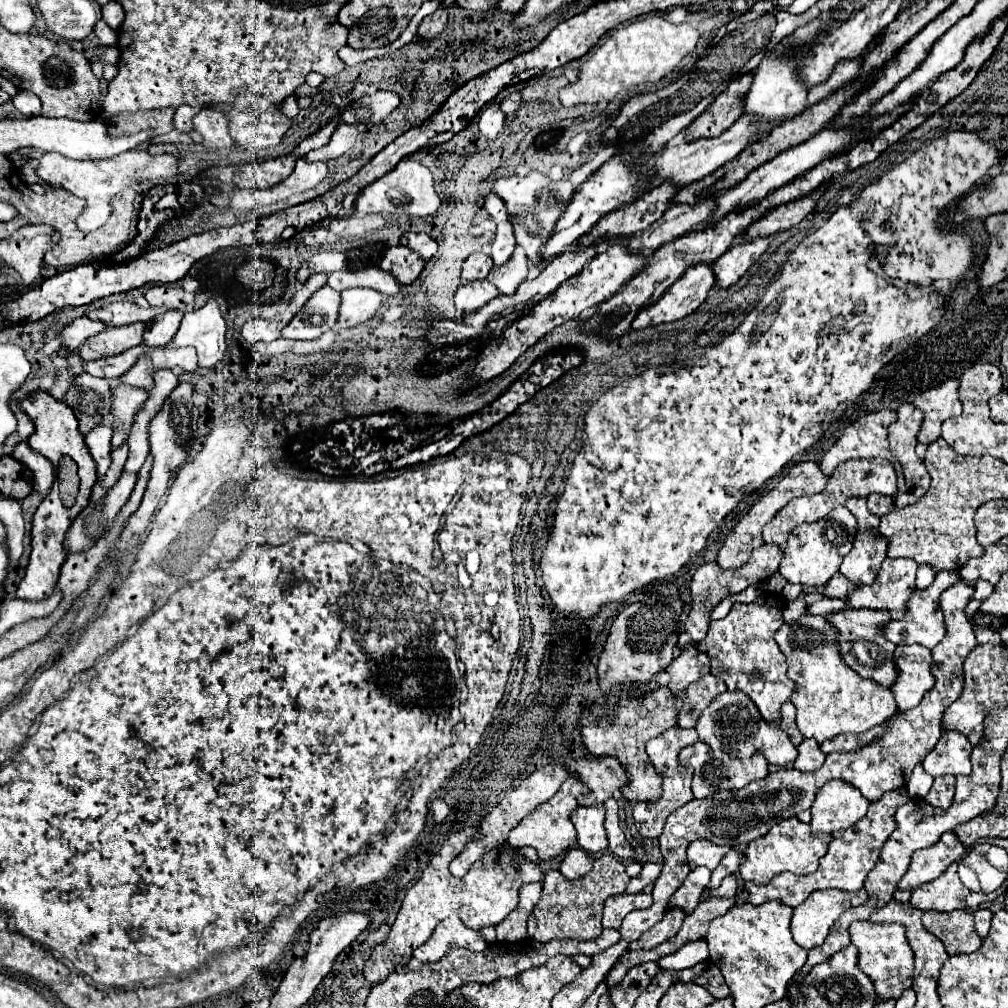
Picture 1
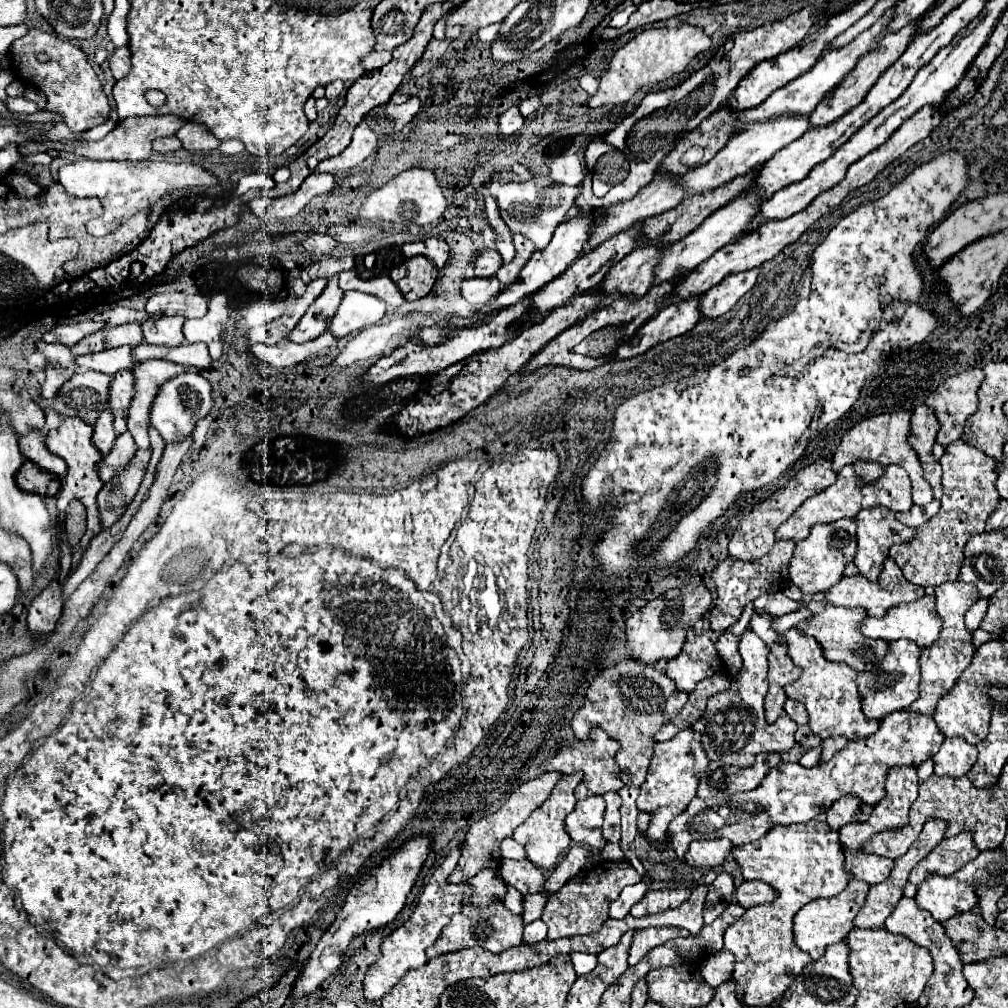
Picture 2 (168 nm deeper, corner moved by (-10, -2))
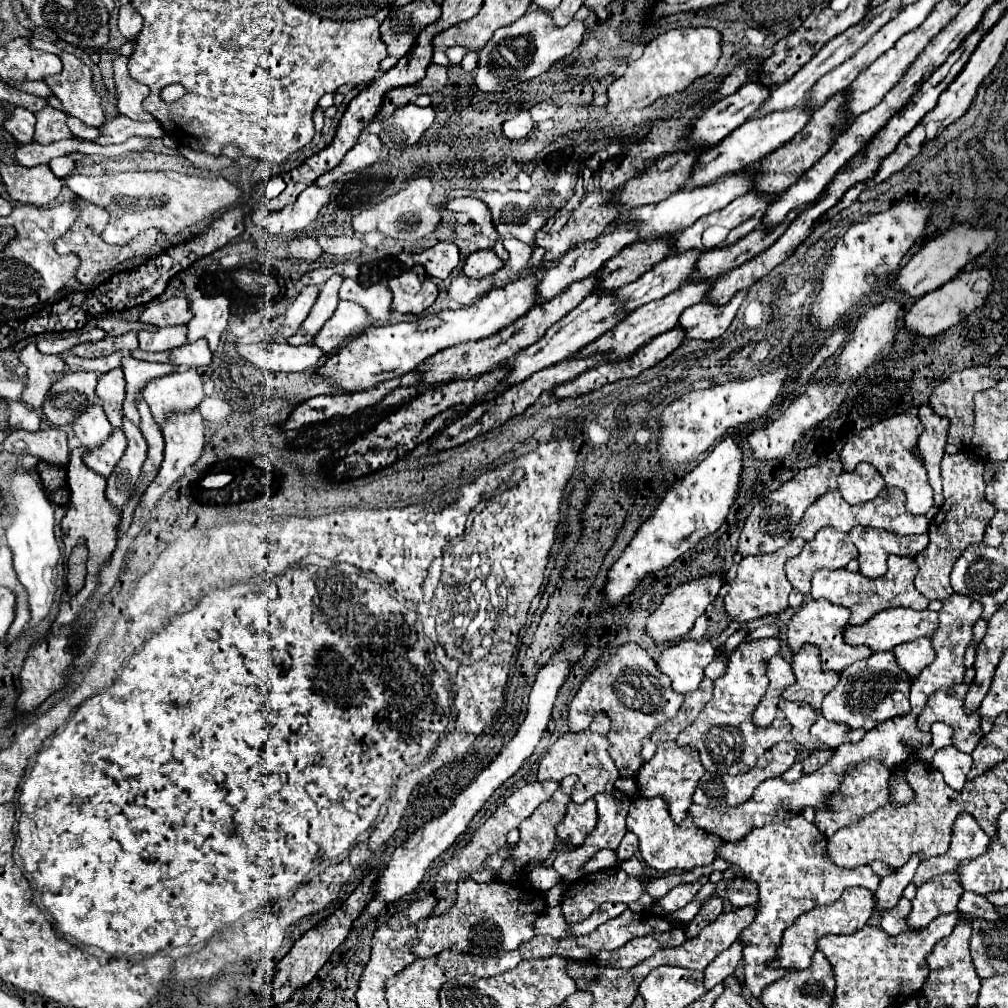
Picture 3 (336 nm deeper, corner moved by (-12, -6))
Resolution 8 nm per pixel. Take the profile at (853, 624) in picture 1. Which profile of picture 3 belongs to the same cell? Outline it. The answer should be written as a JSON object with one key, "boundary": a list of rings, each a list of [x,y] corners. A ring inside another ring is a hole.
{"boundary":[[[818,599],[818,601],[810,601],[806,605],[802,605],[802,609],[790,619],[788,623],[788,645],[792,647],[792,651],[798,651],[804,643],[814,643],[820,647],[820,657],[822,657],[822,667],[826,671],[842,671],[848,665],[852,665],[854,661],[862,661],[868,659],[872,655],[872,651],[868,647],[854,647],[848,645],[844,641],[844,629],[848,627],[848,619],[850,613],[846,607],[840,605],[832,605],[830,601]]]}

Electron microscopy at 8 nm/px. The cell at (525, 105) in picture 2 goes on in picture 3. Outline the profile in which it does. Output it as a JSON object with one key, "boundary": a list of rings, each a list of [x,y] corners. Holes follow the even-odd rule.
{"boundary":[[[542,101],[542,103],[536,103],[534,107],[530,107],[530,117],[532,117],[536,123],[554,117],[554,113],[556,113],[556,105],[552,105],[550,101]]]}

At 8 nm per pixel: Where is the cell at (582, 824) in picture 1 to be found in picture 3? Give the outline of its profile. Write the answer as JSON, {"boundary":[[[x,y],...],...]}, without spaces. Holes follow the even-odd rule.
{"boundary":[[[588,799],[584,805],[576,805],[570,801],[564,821],[556,825],[556,833],[562,841],[578,847],[592,833],[592,829],[596,827],[596,821],[598,821],[598,815],[596,815],[594,799]]]}

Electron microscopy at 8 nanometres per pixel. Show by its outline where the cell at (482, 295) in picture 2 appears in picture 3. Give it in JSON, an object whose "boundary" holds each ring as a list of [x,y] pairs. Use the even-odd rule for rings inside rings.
{"boundary":[[[456,277],[448,287],[448,295],[450,295],[450,299],[458,301],[460,305],[472,305],[480,297],[486,295],[490,285],[492,285],[492,277],[484,277],[484,279]]]}

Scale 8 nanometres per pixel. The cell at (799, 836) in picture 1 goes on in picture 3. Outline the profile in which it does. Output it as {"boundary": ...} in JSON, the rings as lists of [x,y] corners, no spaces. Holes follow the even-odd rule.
{"boundary":[[[796,815],[794,819],[782,823],[752,829],[752,833],[748,833],[742,841],[724,843],[718,849],[718,857],[728,861],[730,865],[740,867],[744,877],[756,883],[760,889],[756,919],[738,937],[744,947],[744,985],[756,999],[760,999],[760,993],[764,993],[768,985],[776,983],[778,977],[784,977],[786,973],[794,971],[794,969],[776,969],[770,963],[776,959],[782,933],[802,913],[818,905],[834,903],[836,899],[840,899],[846,887],[858,885],[876,891],[880,883],[880,879],[868,865],[856,869],[842,869],[834,865],[828,857],[826,845],[828,839],[824,837],[824,833],[820,833],[820,829],[814,823],[808,823],[802,815]]]}

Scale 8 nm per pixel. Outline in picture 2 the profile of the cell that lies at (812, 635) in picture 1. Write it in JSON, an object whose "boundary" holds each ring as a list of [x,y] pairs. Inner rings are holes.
{"boundary":[[[790,629],[786,633],[786,641],[788,641],[788,657],[794,661],[796,667],[802,669],[802,675],[794,683],[786,685],[784,691],[790,699],[804,703],[810,715],[808,727],[812,729],[812,733],[818,735],[820,739],[828,739],[834,735],[846,739],[862,739],[874,733],[874,729],[878,729],[878,721],[866,721],[854,685],[854,675],[858,673],[848,665],[826,661],[818,641],[814,641],[814,637],[802,635],[798,629]]]}

